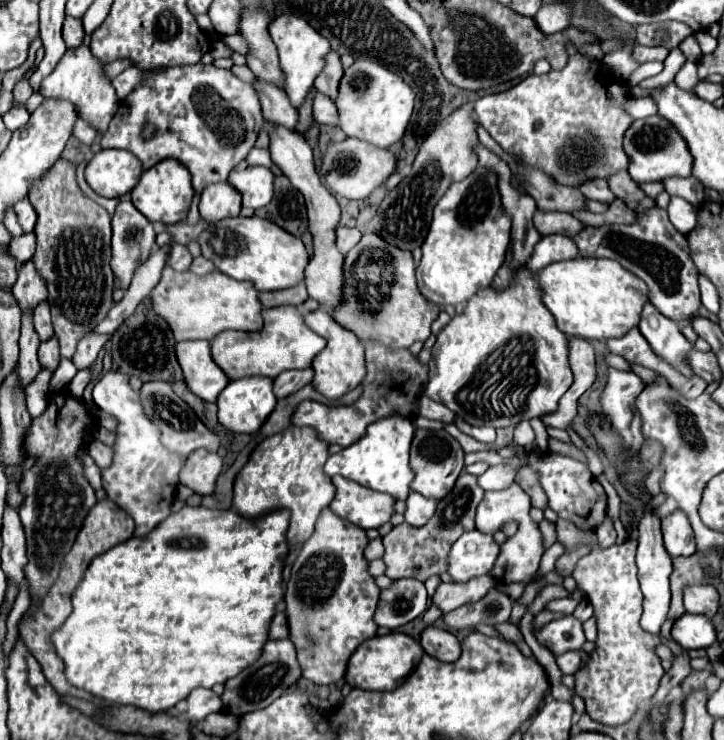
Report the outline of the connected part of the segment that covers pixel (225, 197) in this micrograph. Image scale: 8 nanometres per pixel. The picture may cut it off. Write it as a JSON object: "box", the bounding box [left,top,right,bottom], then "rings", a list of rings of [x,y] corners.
{"box":[199,181,241,223],"rings":[[[229,181],[211,183],[201,193],[199,213],[205,221],[217,223],[225,217],[237,217],[241,211],[241,195]]]}

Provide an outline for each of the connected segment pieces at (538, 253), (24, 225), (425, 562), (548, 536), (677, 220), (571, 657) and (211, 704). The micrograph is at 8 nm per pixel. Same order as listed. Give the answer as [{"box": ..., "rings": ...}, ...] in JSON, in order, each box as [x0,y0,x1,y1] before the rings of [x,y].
[{"box":[527,235,579,273],"rings":[[[547,235],[541,237],[541,241],[535,245],[531,259],[527,261],[527,269],[531,273],[537,273],[539,269],[565,261],[565,259],[575,259],[579,253],[575,251],[575,243],[571,243],[569,237],[565,235]]]},{"box":[13,199,35,233],"rings":[[[23,199],[23,203],[19,203],[19,207],[13,207],[19,219],[19,225],[25,233],[31,233],[35,227],[35,209],[31,207],[31,203],[27,199]]]},{"box":[383,473,483,581],"rings":[[[463,473],[459,475],[453,491],[449,493],[449,505],[445,507],[443,501],[437,509],[437,513],[423,525],[423,527],[411,527],[409,523],[401,523],[393,527],[385,537],[385,555],[383,561],[387,565],[385,575],[391,579],[401,577],[415,577],[419,581],[429,579],[431,575],[441,575],[447,571],[447,551],[451,549],[451,543],[459,539],[459,535],[475,529],[475,509],[483,499],[483,489],[477,485],[477,477]]]},{"box":[539,521,555,549],"rings":[[[541,521],[539,523],[539,529],[543,533],[543,547],[549,549],[555,543],[555,525],[549,523],[549,521]]]},{"box":[667,197,697,235],"rings":[[[671,197],[667,213],[669,213],[669,221],[673,223],[673,227],[677,231],[681,231],[683,235],[687,235],[687,231],[691,231],[695,227],[697,209],[689,201],[685,201],[681,197]]]},{"box":[557,651,587,673],"rings":[[[567,651],[563,655],[557,655],[557,665],[561,673],[575,673],[585,661],[587,661],[587,653],[583,651]]]},{"box":[185,689,221,723],"rings":[[[195,689],[187,699],[185,699],[185,717],[191,723],[203,721],[209,713],[221,711],[221,699],[211,691],[211,689]]]}]

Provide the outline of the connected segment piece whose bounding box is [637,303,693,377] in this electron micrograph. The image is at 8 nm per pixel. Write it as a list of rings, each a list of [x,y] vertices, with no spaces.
[[[645,303],[641,311],[641,321],[639,321],[639,331],[643,337],[649,341],[651,349],[665,359],[667,363],[675,365],[683,375],[693,375],[689,367],[683,367],[683,355],[687,355],[687,347],[693,347],[683,333],[679,331],[677,323],[673,319],[667,319],[661,315],[651,303]]]

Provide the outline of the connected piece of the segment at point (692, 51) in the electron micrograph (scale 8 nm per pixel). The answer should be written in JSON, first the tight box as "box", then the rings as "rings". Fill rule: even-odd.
{"box":[679,37,701,61],"rings":[[[687,37],[687,39],[679,45],[679,49],[685,53],[685,57],[687,57],[689,61],[697,61],[697,59],[701,57],[701,47],[699,47],[699,43],[697,43],[695,37]]]}

